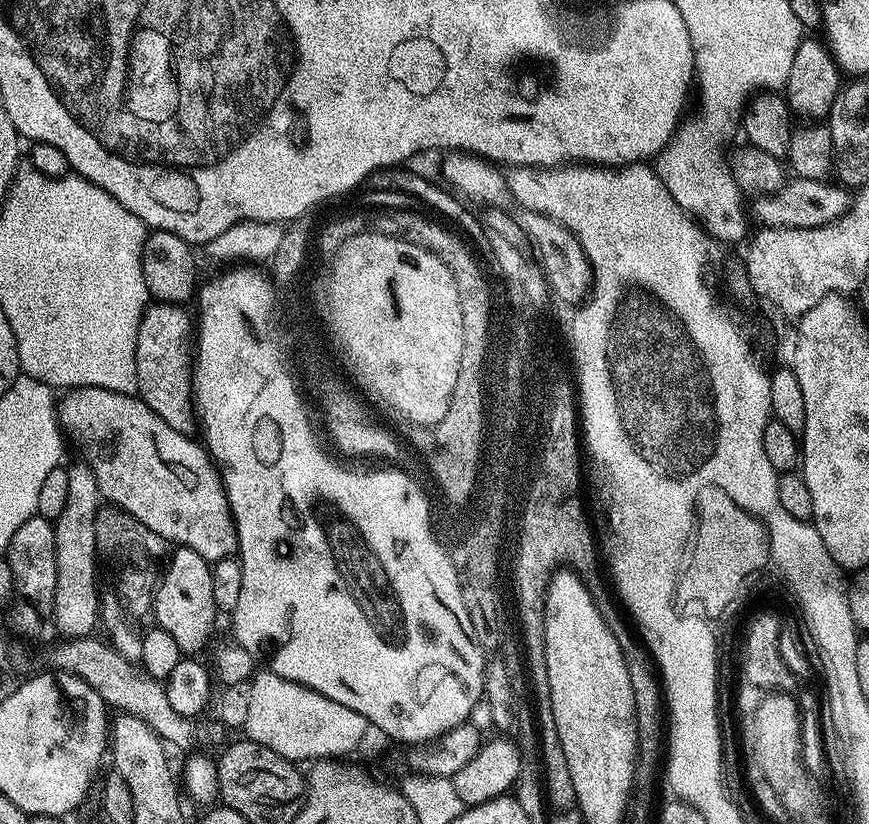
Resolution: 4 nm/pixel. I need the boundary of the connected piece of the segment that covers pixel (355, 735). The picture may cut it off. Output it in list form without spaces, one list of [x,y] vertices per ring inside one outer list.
[[[271,670],[259,672],[257,671],[250,680],[252,685],[250,710],[246,713],[246,722],[243,727],[247,739],[254,741],[255,744],[266,746],[274,750],[274,754],[293,762],[301,762],[300,760],[312,762],[317,758],[342,758],[346,756],[346,752],[352,754],[357,751],[359,738],[362,737],[362,732],[368,725],[368,721],[362,714],[350,710],[350,706],[344,706],[342,702],[336,702],[297,680],[282,677]]]

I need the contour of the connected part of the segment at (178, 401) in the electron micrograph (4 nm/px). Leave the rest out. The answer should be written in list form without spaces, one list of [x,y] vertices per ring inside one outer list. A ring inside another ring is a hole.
[[[153,303],[145,311],[138,330],[136,387],[146,402],[169,426],[185,434],[198,428],[194,407],[194,320],[175,304]]]

